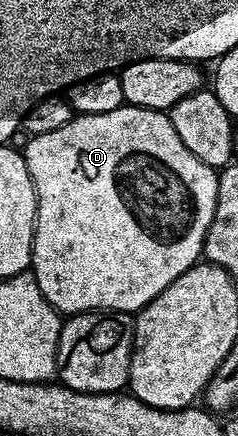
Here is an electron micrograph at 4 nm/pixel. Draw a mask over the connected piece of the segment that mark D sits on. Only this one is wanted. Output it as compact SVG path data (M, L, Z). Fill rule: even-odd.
M123 104L115 111L106 111L104 115L74 115L71 123L58 127L55 131L47 131L47 135L35 135L23 151L27 171L33 180L37 192L37 226L33 236L33 263L31 272L39 283L39 291L49 300L54 309L62 315L88 313L90 311L116 311L118 313L136 314L155 295L159 295L183 271L202 260L205 247L205 236L211 227L211 219L217 206L217 175L203 159L195 159L191 151L187 151L183 139L171 127L168 112L159 109L144 109L134 105Z

